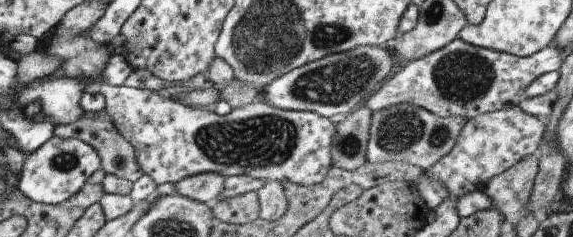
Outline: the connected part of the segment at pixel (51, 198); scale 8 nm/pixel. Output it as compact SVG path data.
M53 135L24 159L23 176L19 180L18 188L21 194L33 202L59 204L79 192L99 168L102 168L102 160L91 145L77 138L57 138Z

